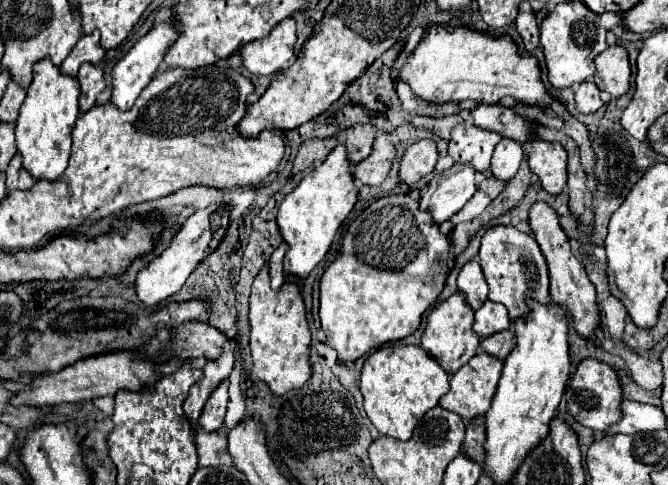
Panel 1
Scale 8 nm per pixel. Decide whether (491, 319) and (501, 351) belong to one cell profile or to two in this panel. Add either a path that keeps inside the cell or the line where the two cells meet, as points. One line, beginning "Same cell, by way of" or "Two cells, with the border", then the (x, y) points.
Two cells, with the border (481, 339), (487, 338), (488, 336), (492, 336), (492, 334), (496, 334), (496, 332), (502, 332), (502, 330), (508, 330), (508, 328), (512, 328)

